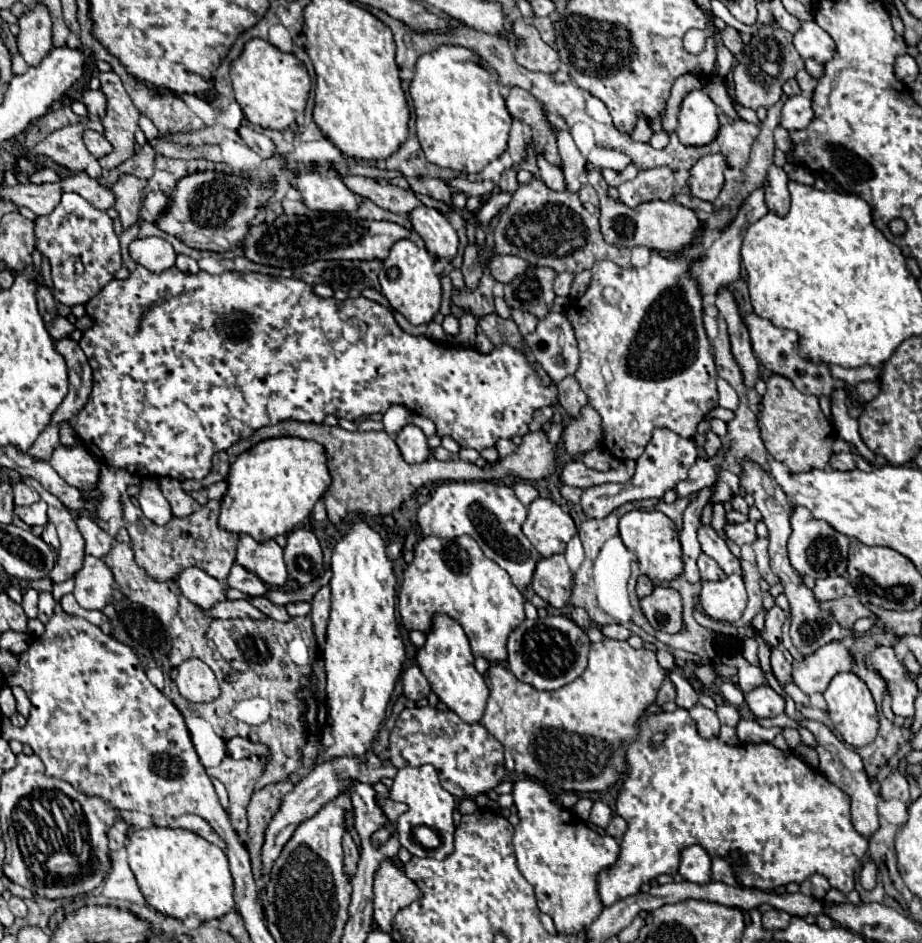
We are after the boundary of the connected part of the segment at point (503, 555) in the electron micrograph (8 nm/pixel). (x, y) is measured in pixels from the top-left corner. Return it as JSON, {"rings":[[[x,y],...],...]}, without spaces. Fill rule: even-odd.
{"rings":[[[448,481],[440,485],[428,503],[418,511],[418,525],[422,535],[434,535],[442,539],[454,539],[460,535],[470,535],[484,555],[500,565],[512,579],[512,583],[524,591],[532,581],[538,551],[532,547],[528,537],[522,533],[522,523],[528,509],[514,497],[510,485],[492,481]]]}

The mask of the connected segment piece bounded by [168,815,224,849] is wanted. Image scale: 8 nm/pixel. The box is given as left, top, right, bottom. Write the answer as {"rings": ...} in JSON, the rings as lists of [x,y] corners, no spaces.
{"rings":[[[182,815],[182,817],[174,819],[174,821],[170,821],[170,823],[168,823],[168,827],[172,827],[172,829],[176,829],[176,827],[178,827],[178,829],[192,831],[192,833],[196,833],[196,835],[204,837],[206,841],[210,841],[210,843],[214,843],[214,845],[220,845],[220,847],[224,849],[222,839],[212,831],[212,827],[210,827],[202,817],[196,817],[196,815]]]}

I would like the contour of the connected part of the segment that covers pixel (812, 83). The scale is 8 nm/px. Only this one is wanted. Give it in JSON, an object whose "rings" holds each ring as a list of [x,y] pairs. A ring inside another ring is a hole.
{"rings":[[[800,69],[800,71],[796,73],[796,81],[798,81],[802,93],[806,93],[806,95],[812,95],[812,91],[814,91],[814,87],[816,87],[816,83],[818,83],[806,69]]]}

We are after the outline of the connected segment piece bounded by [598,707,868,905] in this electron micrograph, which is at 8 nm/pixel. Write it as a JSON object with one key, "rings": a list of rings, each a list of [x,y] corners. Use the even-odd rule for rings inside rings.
{"rings":[[[680,707],[674,713],[662,711],[654,717],[642,717],[638,727],[638,735],[622,743],[628,777],[616,797],[616,813],[628,823],[628,829],[616,865],[598,875],[604,905],[636,895],[642,883],[650,883],[662,873],[676,875],[680,853],[690,845],[700,845],[712,859],[726,859],[742,887],[774,891],[818,873],[844,895],[854,889],[854,869],[860,865],[868,841],[850,823],[850,797],[816,769],[810,769],[794,751],[780,751],[770,743],[742,743],[738,747],[726,745],[718,737],[702,739],[690,713]],[[658,731],[664,731],[666,737],[658,747],[652,747],[652,737]],[[736,853],[740,859],[734,857]]]}

